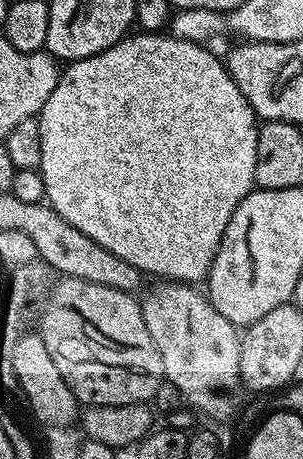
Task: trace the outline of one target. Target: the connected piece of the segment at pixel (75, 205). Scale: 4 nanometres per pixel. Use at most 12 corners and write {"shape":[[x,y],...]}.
{"shape":[[129,33],[38,116],[46,203],[207,280],[254,190],[221,56]]}

